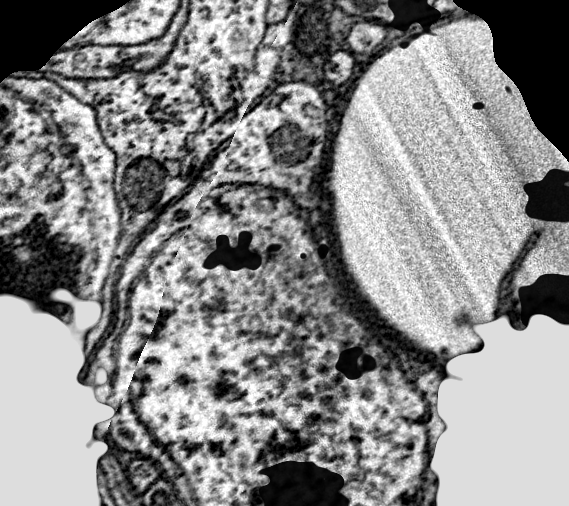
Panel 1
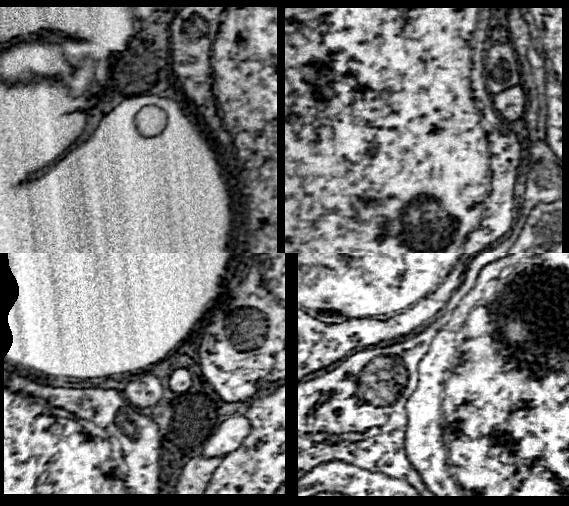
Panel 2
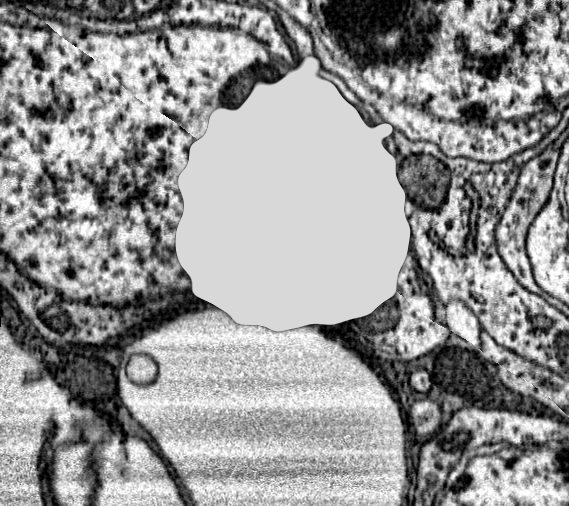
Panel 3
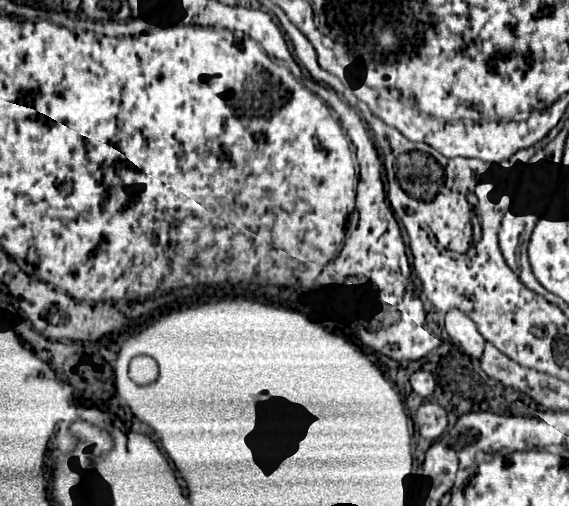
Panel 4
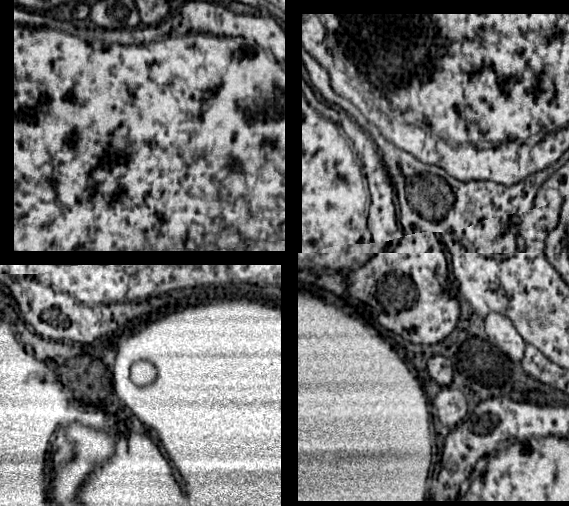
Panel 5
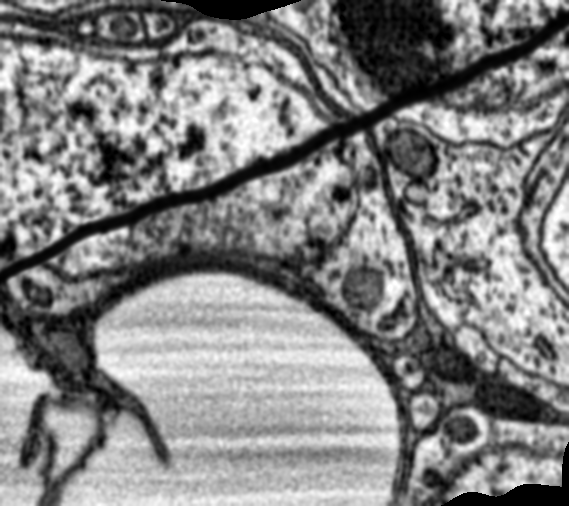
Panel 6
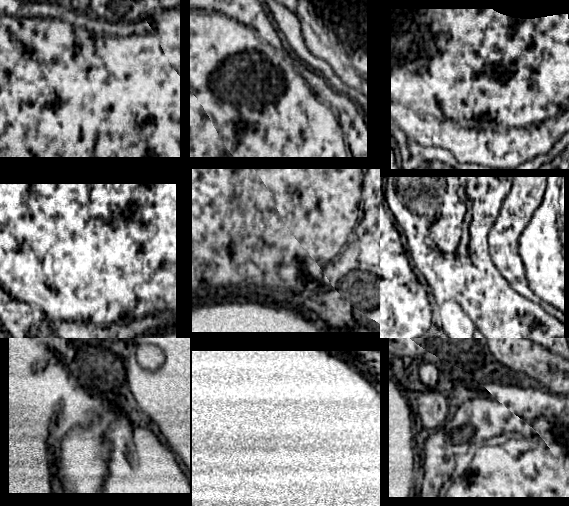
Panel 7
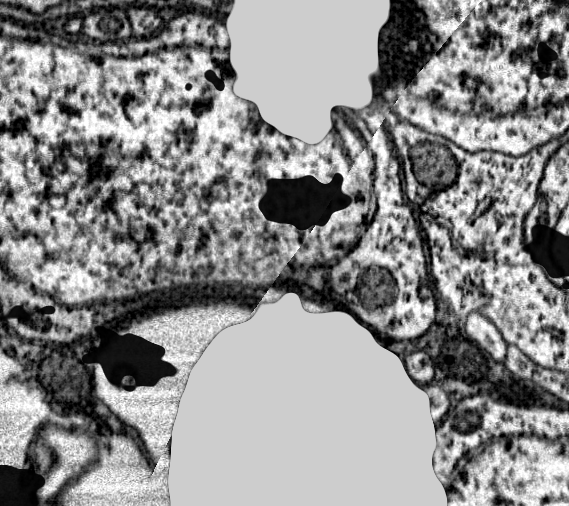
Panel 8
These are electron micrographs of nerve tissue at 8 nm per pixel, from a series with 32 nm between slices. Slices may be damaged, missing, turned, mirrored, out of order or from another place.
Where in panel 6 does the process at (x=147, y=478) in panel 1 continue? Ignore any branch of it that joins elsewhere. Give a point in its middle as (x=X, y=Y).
(x=160, y=24)

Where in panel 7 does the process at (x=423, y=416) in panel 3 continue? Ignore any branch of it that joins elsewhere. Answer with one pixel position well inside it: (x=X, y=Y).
(x=433, y=407)

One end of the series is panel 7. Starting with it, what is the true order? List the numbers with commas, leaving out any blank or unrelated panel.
7, 3, 2, 4, 5, 8, 1, 6

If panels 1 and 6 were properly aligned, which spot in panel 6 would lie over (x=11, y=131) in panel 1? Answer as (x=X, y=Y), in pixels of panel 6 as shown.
(x=525, y=67)

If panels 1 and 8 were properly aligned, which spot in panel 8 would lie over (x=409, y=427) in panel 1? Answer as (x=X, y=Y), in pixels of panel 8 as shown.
(x=55, y=278)

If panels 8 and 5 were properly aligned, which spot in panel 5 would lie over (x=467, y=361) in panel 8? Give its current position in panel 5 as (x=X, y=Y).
(x=487, y=364)

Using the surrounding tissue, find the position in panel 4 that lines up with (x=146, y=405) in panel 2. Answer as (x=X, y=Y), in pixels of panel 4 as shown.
(x=444, y=419)

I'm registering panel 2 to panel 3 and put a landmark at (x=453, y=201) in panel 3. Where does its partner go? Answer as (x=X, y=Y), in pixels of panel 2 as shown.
(x=362, y=412)

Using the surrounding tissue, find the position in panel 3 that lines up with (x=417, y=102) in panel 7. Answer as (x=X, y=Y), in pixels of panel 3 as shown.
(x=406, y=96)

